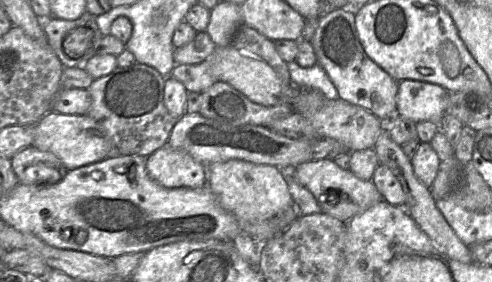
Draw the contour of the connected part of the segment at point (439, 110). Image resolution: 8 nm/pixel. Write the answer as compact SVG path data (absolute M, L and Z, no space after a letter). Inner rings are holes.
M405 79L399 81L397 115L415 123L438 121L446 112L449 92L440 85Z

